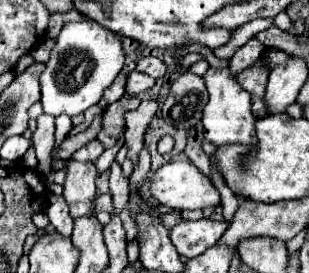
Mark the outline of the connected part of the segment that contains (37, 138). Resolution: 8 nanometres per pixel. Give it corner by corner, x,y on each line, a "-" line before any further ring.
40,115
38,117
38,127
32,135
32,143
36,147
40,173
48,175
52,171
50,153
52,153
52,147
54,147
54,117
50,117
50,115

